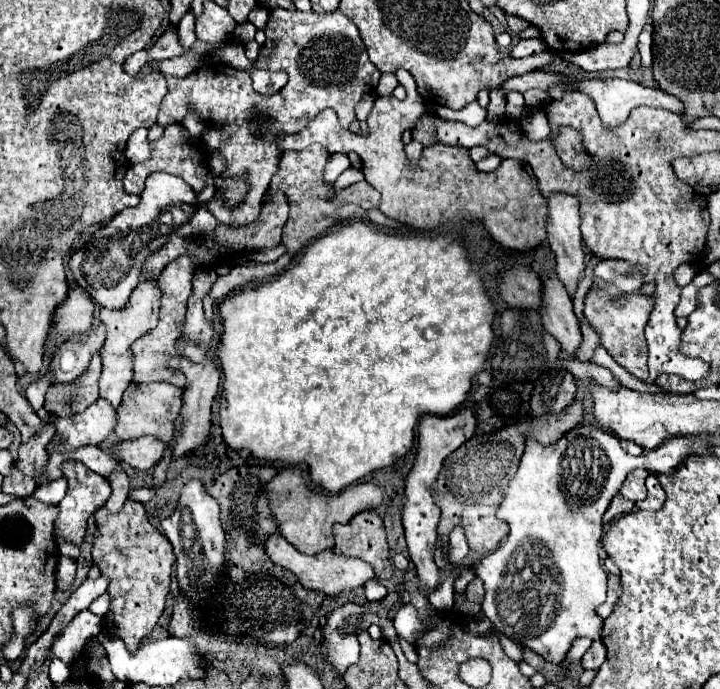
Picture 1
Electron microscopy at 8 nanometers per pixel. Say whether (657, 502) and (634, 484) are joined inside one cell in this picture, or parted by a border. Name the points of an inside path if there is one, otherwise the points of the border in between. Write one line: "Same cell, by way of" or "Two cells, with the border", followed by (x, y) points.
Two cells, with the border (635, 503), (646, 499), (647, 488), (645, 483), (647, 477), (649, 476), (649, 473)

